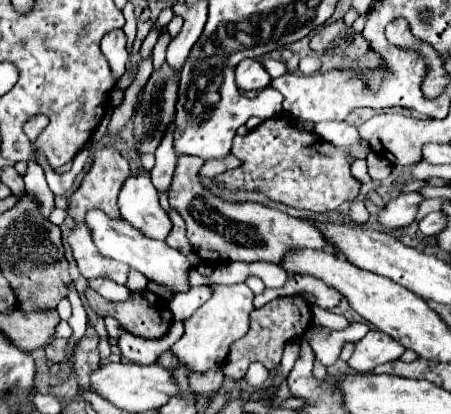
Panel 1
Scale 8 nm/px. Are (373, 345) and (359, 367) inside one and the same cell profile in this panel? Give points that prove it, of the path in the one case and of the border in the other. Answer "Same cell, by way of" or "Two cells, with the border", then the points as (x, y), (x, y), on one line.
Same cell, by way of (365, 355)

